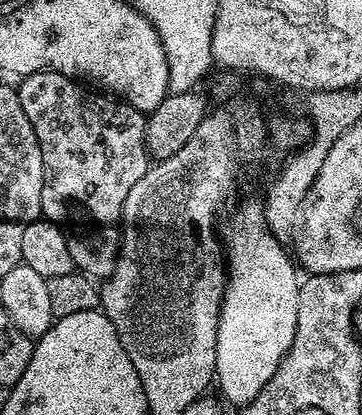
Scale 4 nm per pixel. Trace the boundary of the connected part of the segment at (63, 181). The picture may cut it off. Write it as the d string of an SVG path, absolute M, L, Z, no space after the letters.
M44 70L22 77L18 81L17 95L21 98L21 110L37 134L43 159L43 185L41 186L42 215L57 224L67 235L69 254L76 269L85 276L106 278L115 268L117 244L111 241L107 224L122 221L123 203L129 198L129 190L137 186L149 167L147 154L147 116L132 104L107 94L100 94L70 76Z

